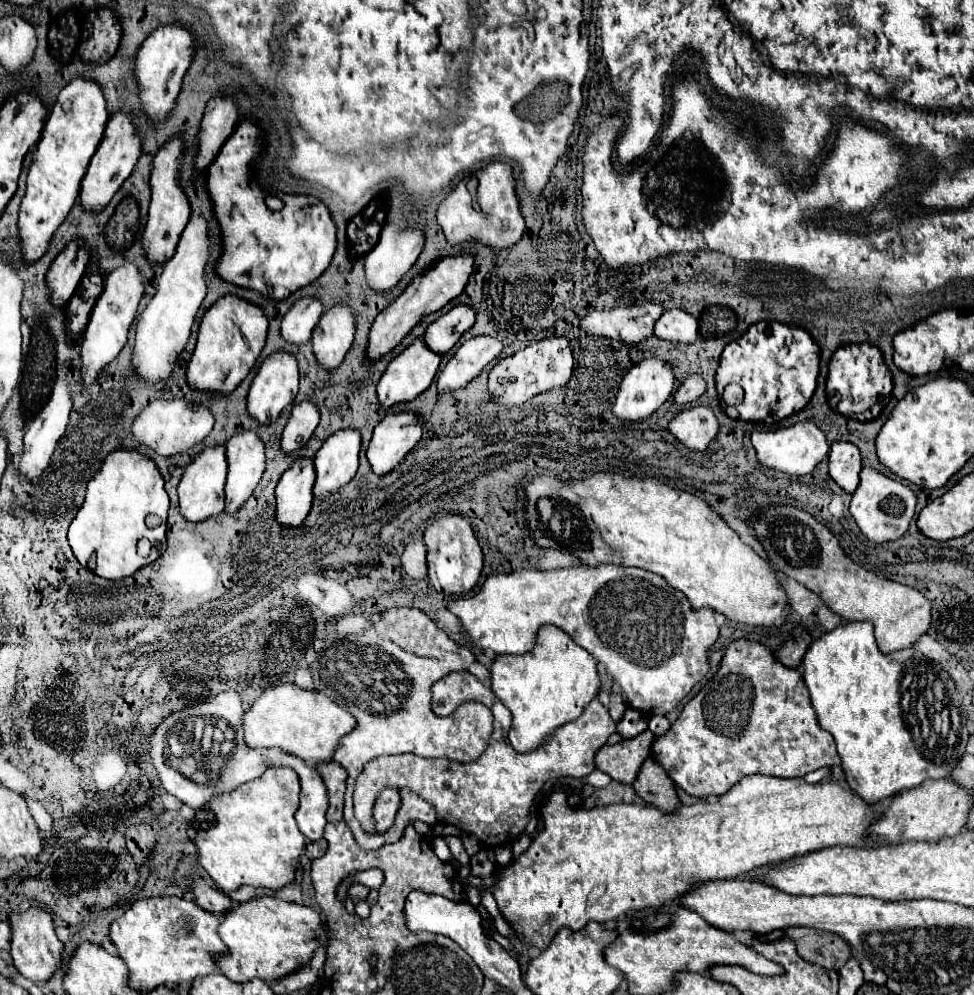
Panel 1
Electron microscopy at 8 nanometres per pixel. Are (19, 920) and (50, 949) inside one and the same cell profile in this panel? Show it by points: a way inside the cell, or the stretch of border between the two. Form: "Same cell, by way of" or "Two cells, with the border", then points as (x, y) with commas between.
Same cell, by way of (42, 925), (52, 946)

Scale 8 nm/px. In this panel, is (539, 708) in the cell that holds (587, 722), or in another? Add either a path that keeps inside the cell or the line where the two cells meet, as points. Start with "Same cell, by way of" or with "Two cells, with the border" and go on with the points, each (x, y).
Two cells, with the border (536, 749), (558, 727), (577, 719), (584, 712), (585, 706), (594, 697), (597, 697)

